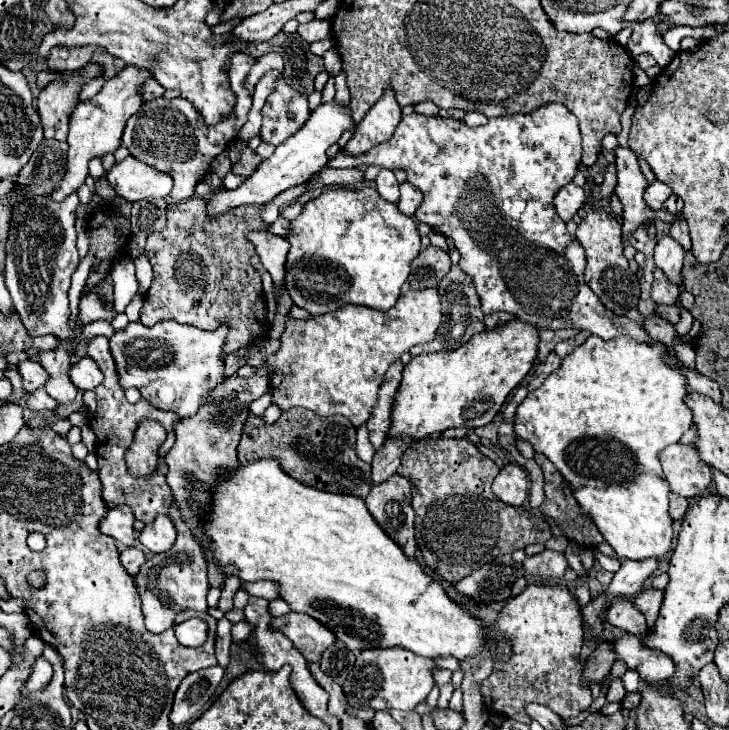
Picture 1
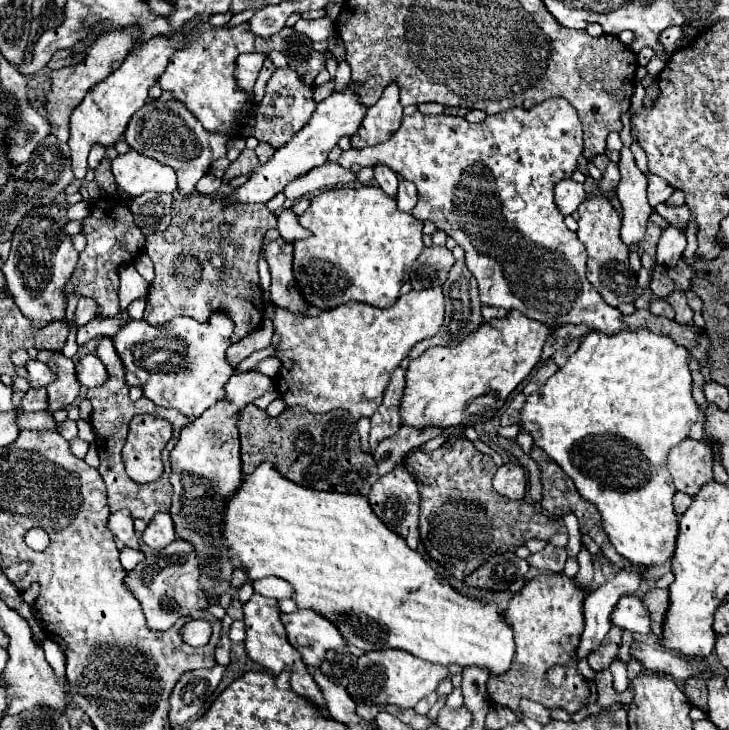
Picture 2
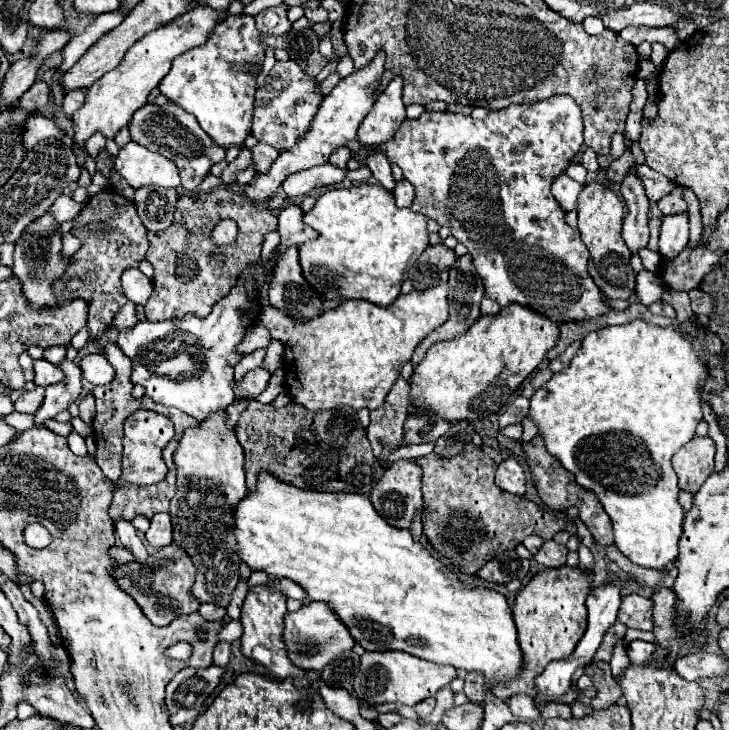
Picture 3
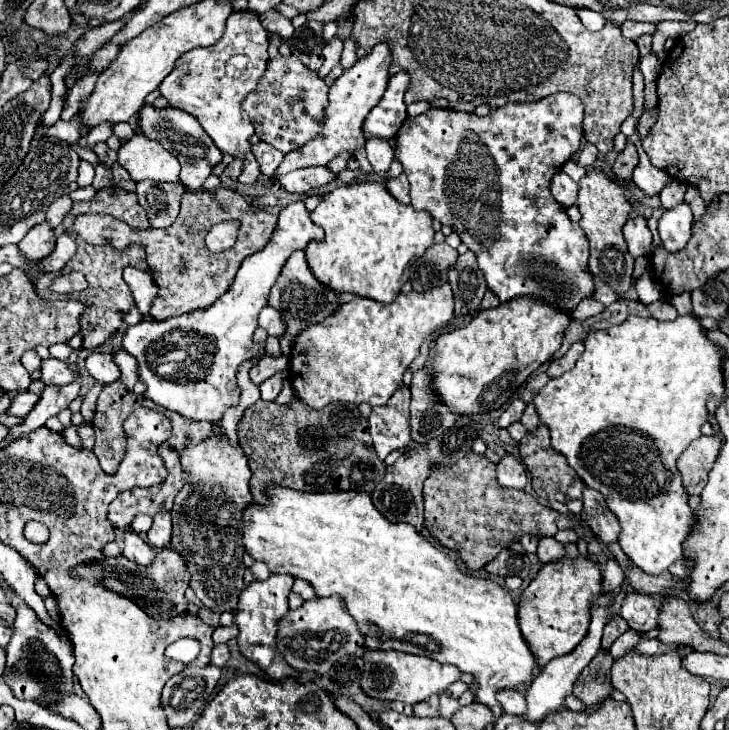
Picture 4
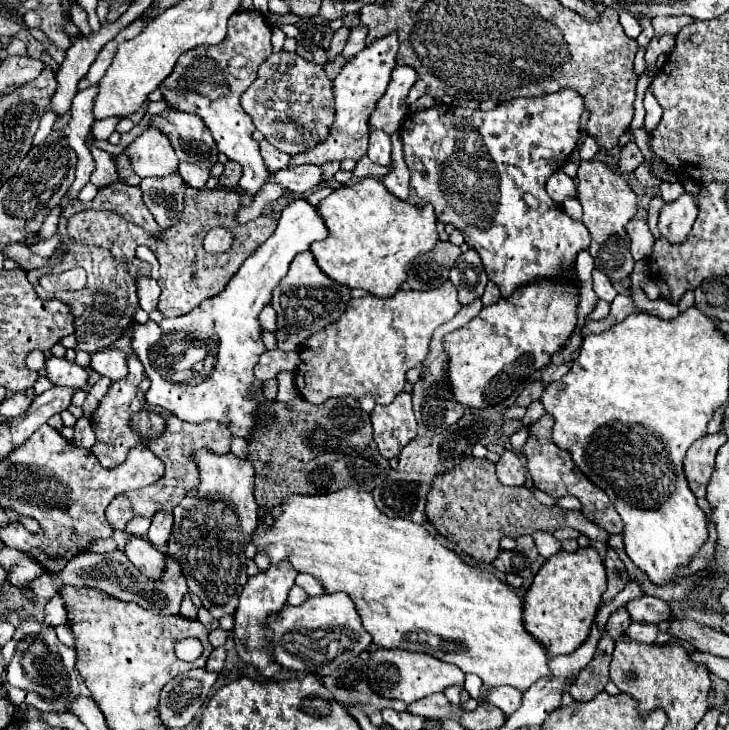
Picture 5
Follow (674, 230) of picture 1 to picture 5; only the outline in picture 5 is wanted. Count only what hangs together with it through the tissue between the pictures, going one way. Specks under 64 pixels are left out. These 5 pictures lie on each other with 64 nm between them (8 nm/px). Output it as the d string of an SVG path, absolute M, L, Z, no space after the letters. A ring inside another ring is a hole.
M662 182L660 184L660 194L666 202L676 200L680 194L684 192L684 184L682 182Z

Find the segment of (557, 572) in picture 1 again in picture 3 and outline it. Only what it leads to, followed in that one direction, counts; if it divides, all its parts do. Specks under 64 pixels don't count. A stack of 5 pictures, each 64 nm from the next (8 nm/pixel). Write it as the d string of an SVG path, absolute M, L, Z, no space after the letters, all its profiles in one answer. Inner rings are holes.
M546 540L542 544L542 548L534 554L534 560L546 568L556 568L556 566L562 566L566 564L566 554L568 554L568 548L562 546L562 544L556 544L554 540Z

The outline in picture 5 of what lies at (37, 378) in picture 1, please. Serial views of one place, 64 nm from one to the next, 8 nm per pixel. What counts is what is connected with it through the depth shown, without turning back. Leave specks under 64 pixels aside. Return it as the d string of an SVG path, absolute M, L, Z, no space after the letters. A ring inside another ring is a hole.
M48 358L46 360L46 378L56 386L70 388L88 388L88 372L76 362L68 362L66 358Z

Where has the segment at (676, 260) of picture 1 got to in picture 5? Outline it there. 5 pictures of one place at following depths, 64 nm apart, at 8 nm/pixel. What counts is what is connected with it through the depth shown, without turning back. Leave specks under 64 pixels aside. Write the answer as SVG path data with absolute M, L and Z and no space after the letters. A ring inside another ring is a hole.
M684 192L680 198L676 198L674 202L666 202L660 210L660 232L666 240L670 240L672 244L676 242L684 242L684 238L688 236L694 220L698 214L698 206L696 206L696 198L692 192Z

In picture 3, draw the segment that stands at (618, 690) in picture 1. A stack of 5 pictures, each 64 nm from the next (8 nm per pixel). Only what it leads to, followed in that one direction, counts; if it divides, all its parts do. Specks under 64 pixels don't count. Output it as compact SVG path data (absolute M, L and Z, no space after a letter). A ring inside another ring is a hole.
M620 638L620 642L616 642L614 646L614 652L612 652L612 660L610 660L610 666L612 666L612 674L620 678L620 672L628 666L626 662L628 658L628 646L626 646L626 638Z

